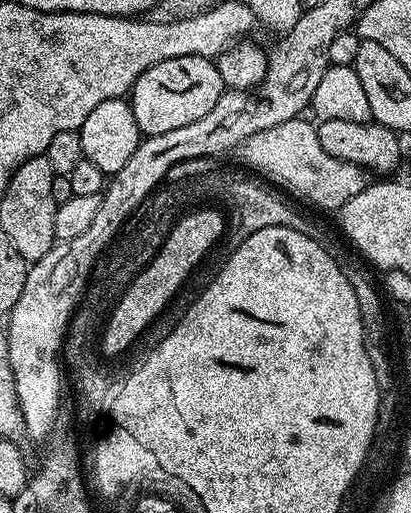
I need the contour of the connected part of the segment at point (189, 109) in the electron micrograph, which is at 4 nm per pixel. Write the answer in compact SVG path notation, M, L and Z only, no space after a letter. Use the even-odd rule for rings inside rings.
M188 55L171 57L171 61L159 61L159 65L151 65L151 69L133 82L131 102L135 121L145 137L171 133L171 129L183 129L183 125L191 125L191 121L199 121L199 117L211 113L226 89L213 59Z

